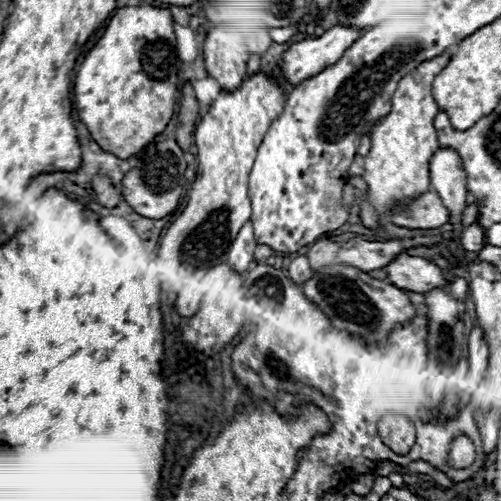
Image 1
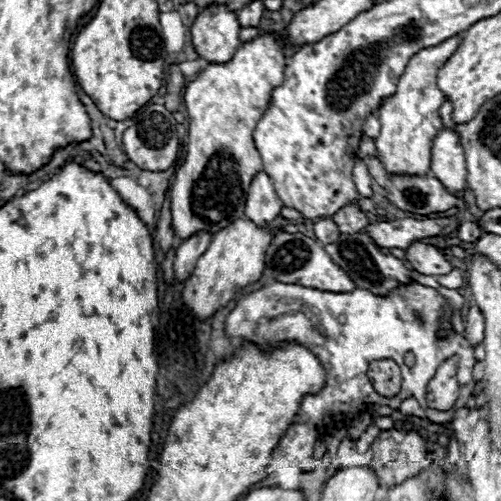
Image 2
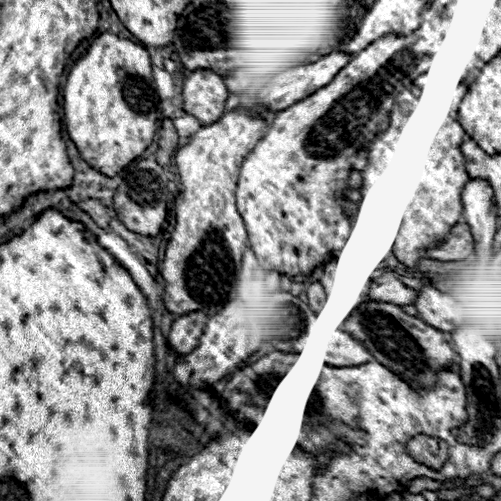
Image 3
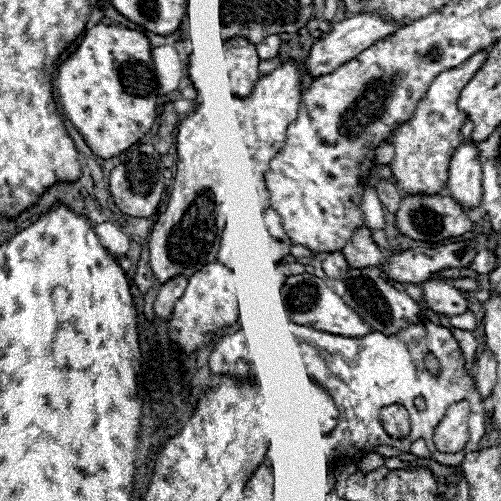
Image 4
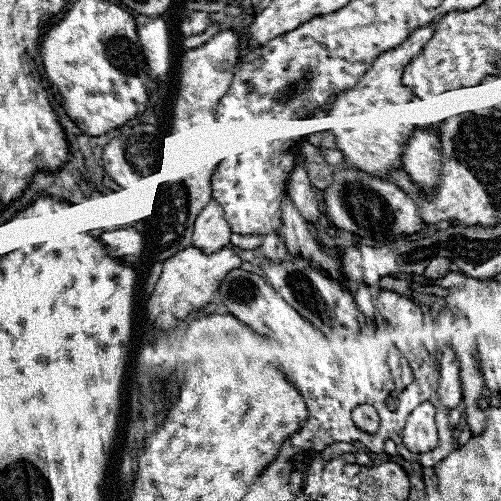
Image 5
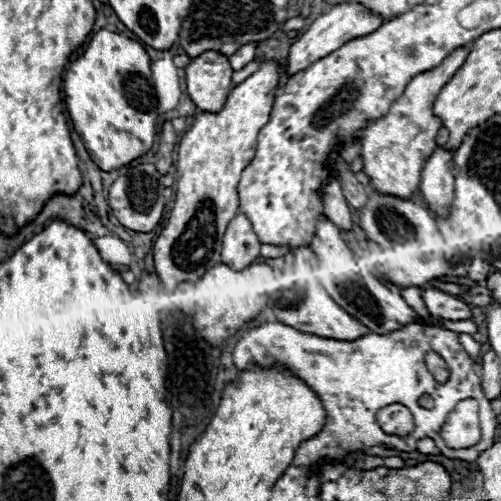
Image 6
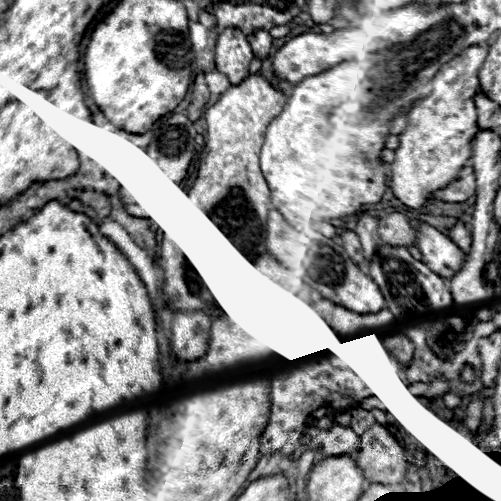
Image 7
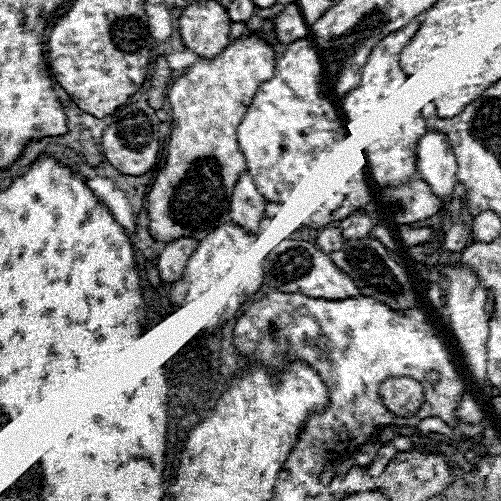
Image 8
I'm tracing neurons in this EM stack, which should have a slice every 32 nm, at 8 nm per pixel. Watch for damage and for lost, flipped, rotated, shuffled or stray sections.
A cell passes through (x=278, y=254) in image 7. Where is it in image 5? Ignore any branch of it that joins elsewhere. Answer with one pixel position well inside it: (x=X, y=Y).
(x=211, y=233)

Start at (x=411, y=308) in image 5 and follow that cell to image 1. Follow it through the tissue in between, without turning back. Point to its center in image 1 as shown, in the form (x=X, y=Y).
(x=413, y=273)

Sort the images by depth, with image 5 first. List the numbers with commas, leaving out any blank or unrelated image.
5, 6, 4, 2, 8, 1, 3, 7

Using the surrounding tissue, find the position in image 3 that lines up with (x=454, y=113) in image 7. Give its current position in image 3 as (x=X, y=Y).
(x=441, y=164)

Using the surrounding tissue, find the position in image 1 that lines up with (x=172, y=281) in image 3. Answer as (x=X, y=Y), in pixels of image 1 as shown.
(x=165, y=255)

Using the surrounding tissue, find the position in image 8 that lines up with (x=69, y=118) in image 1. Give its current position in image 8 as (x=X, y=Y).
(x=46, y=82)

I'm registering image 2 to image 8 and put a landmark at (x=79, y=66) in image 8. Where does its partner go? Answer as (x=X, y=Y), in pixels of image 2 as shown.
(x=99, y=72)

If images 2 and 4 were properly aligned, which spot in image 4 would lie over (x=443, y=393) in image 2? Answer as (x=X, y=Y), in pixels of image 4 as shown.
(x=452, y=437)

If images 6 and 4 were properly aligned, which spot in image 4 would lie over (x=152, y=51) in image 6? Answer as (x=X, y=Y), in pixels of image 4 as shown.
(x=154, y=38)

